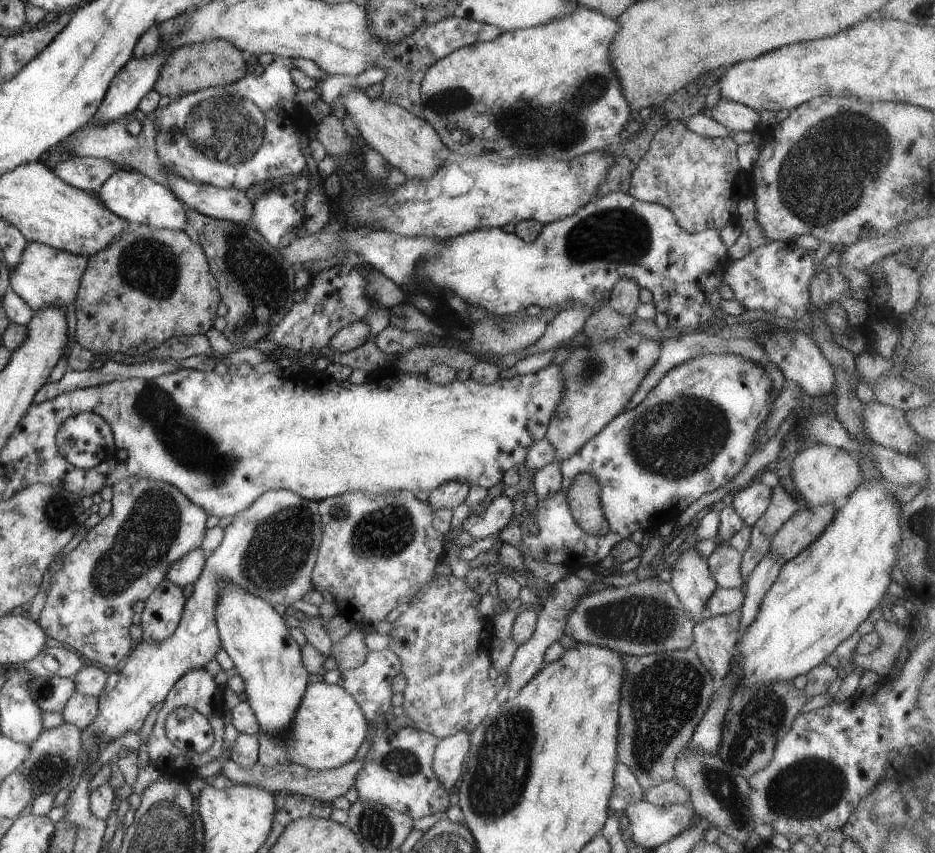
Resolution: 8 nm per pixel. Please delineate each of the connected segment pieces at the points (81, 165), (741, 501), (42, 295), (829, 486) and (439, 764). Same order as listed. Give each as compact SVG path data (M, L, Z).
M67 157L56 163L52 172L68 186L96 194L101 184L117 170L119 166L104 159L94 157Z
M756 477L752 480L752 484L737 492L728 502L734 507L742 522L751 527L769 505L771 494L772 490Z
M29 243L25 246L16 268L9 272L9 290L19 295L33 313L37 313L44 307L65 310L67 305L76 298L87 260L84 255L57 251L40 243Z
M821 444L797 452L791 464L790 476L801 499L808 505L818 506L837 505L844 501L862 478L855 456L845 450Z
M460 731L443 738L434 749L433 773L438 777L437 781L441 786L445 787L450 793L454 792L459 777L463 774L468 747L468 735Z

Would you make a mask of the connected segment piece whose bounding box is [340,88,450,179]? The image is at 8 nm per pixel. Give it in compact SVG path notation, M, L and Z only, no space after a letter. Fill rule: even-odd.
M362 88L345 89L340 98L349 126L354 125L365 144L375 150L390 167L403 172L406 178L426 179L450 154L433 128L424 119L412 116L407 110L383 101L379 96L369 98Z

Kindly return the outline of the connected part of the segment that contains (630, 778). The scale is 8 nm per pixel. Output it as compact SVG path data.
M618 762L613 776L613 789L608 803L609 809L614 810L615 815L620 815L623 810L627 809L627 806L644 801L642 800L643 792L629 768Z

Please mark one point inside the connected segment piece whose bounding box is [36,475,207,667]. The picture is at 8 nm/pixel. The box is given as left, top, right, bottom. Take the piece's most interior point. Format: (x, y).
(93, 594)

